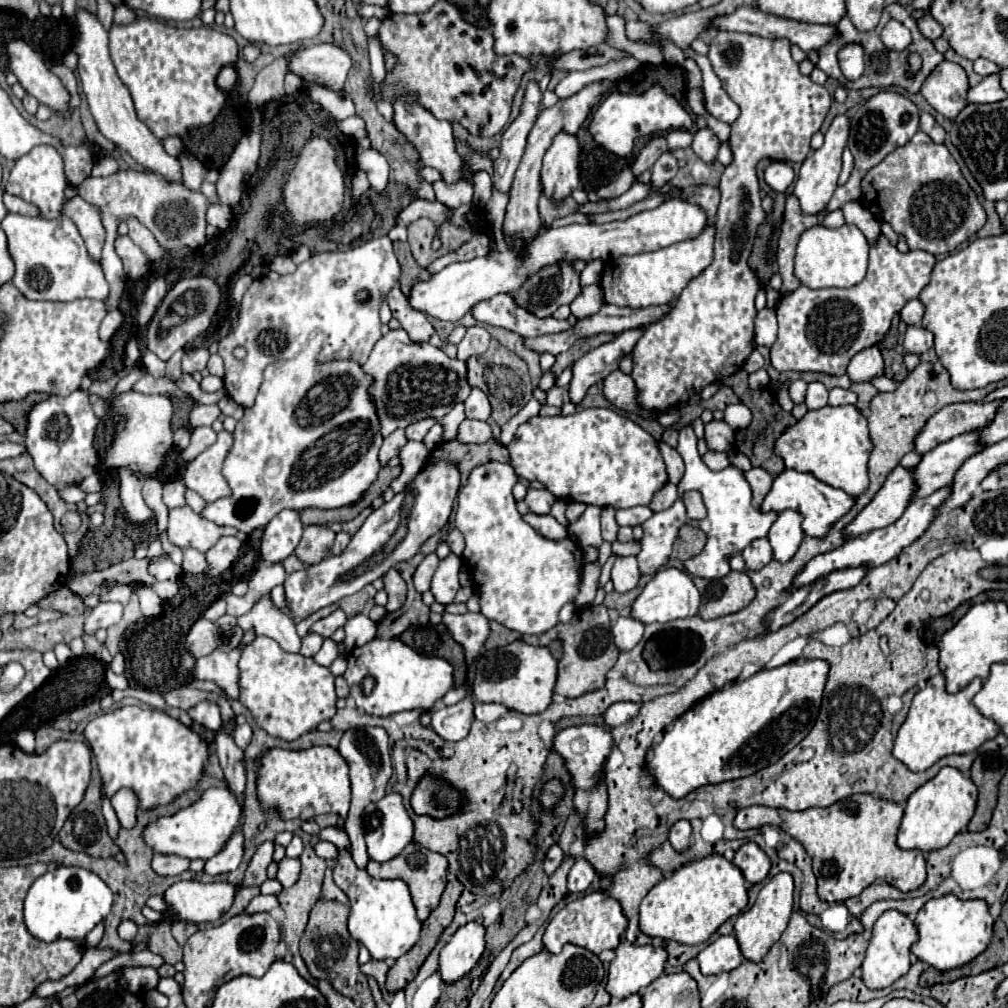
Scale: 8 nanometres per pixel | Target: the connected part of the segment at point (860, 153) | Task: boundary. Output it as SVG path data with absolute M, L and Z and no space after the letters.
M881 91L867 99L857 113L851 117L851 133L849 133L849 149L855 157L855 167L851 171L849 181L843 187L837 187L833 193L833 199L827 203L825 211L841 209L849 201L861 201L861 181L865 173L881 163L889 153L895 151L895 147L905 145L915 133L919 131L919 111L913 105L911 99L907 99L901 93L895 91Z

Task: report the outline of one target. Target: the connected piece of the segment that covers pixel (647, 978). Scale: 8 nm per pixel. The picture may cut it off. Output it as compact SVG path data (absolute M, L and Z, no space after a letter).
M623 939L615 953L617 957L611 961L607 973L607 991L615 999L639 993L663 973L667 963L667 951L663 945L637 947Z

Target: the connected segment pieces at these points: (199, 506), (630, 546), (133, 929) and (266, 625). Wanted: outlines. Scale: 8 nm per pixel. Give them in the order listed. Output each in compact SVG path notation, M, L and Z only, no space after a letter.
M191 489L187 491L187 495L185 495L185 497L187 497L187 505L189 505L195 513L201 513L201 511L207 507L207 503L203 501L203 497L199 497L199 495L197 495L197 493L193 493Z
M617 540L613 543L613 553L615 555L637 555L639 553L639 543L637 541L621 543L621 541Z
M123 919L123 921L119 923L117 931L119 931L119 937L125 939L125 941L129 941L129 943L133 943L135 937L137 937L137 925L135 925L131 919Z
M265 593L249 613L239 617L237 625L245 633L253 631L257 637L265 635L275 639L289 653L299 653L301 638L295 631L295 623L273 605L271 593Z

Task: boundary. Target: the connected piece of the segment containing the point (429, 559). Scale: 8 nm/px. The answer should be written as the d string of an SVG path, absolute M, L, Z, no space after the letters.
M431 553L431 555L427 555L427 557L421 561L421 565L417 567L417 571L415 571L415 575L413 575L413 583L415 583L415 589L417 589L419 593L430 590L433 573L435 573L437 565L439 565L439 557L437 557L435 553Z

